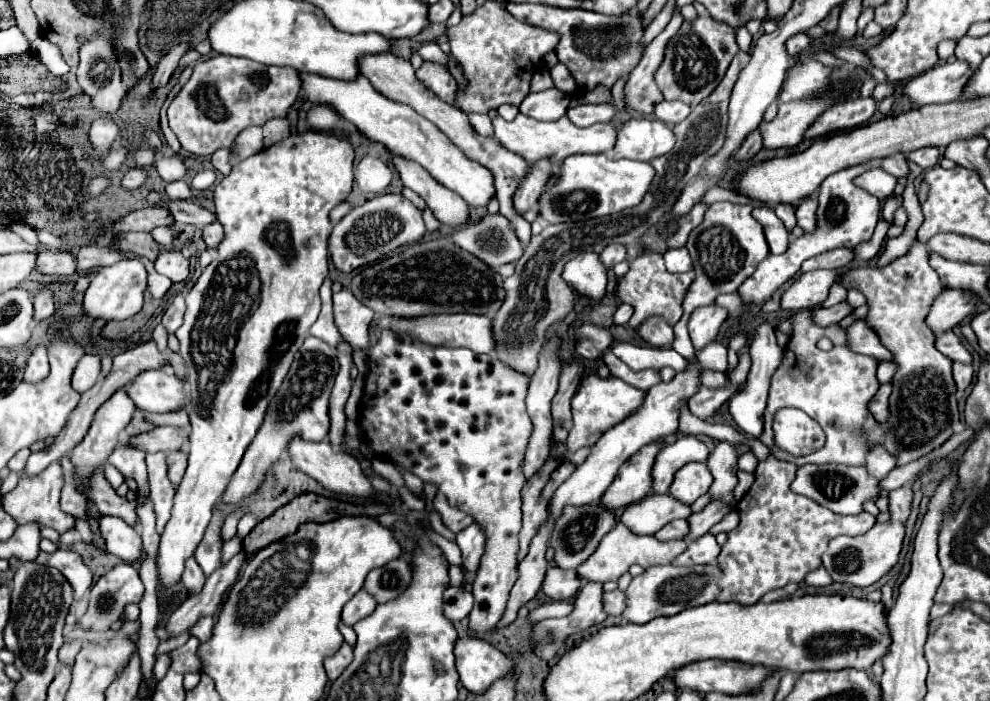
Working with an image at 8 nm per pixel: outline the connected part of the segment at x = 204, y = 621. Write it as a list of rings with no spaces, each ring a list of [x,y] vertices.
[[[211,616],[207,618],[201,618],[193,628],[189,628],[189,634],[197,636],[201,642],[209,642],[211,640],[211,630],[213,630],[213,624],[215,620]]]

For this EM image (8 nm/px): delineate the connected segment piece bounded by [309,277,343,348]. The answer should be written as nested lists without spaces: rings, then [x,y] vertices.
[[[326,277],[323,281],[323,286],[321,286],[321,314],[317,318],[317,322],[311,326],[311,334],[315,338],[321,338],[325,340],[329,346],[337,348],[339,342],[343,340],[343,336],[339,334],[335,322],[333,322],[333,310],[331,310],[331,286],[333,286],[333,280]]]

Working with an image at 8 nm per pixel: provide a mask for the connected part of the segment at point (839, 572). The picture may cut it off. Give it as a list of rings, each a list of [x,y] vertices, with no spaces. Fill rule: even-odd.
[[[903,522],[875,524],[869,532],[861,536],[837,536],[829,542],[827,552],[823,554],[823,566],[827,568],[835,582],[849,582],[861,588],[871,586],[897,564],[903,536],[905,536]]]

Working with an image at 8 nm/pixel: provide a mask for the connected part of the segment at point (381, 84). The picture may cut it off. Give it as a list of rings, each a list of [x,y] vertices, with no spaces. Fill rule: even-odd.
[[[379,52],[379,54],[365,54],[359,58],[359,72],[369,78],[369,82],[375,86],[377,92],[381,92],[383,96],[395,100],[395,102],[401,102],[401,104],[407,104],[411,106],[413,110],[417,110],[421,116],[425,116],[427,120],[431,120],[451,142],[455,142],[469,158],[481,162],[483,166],[487,166],[495,176],[497,176],[497,182],[495,182],[496,199],[499,202],[499,212],[513,220],[517,214],[511,206],[511,196],[515,194],[517,190],[517,184],[519,180],[523,180],[525,172],[527,172],[527,162],[517,156],[517,154],[511,154],[509,150],[505,150],[497,140],[493,138],[481,138],[469,124],[467,120],[467,114],[459,108],[453,108],[445,102],[441,102],[439,98],[435,98],[433,90],[427,90],[427,86],[423,86],[417,76],[415,76],[415,70],[413,66],[403,60],[401,56],[393,54],[393,52]]]

